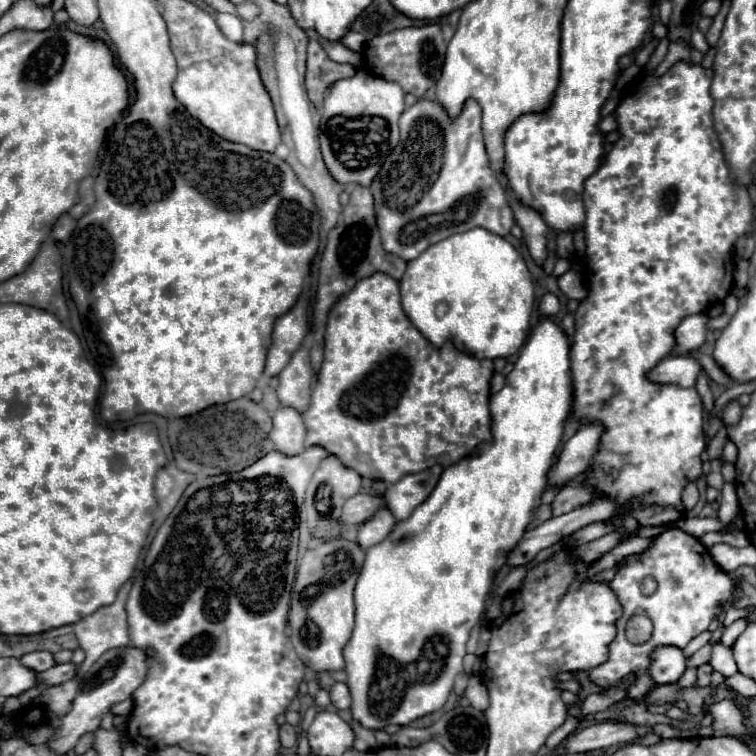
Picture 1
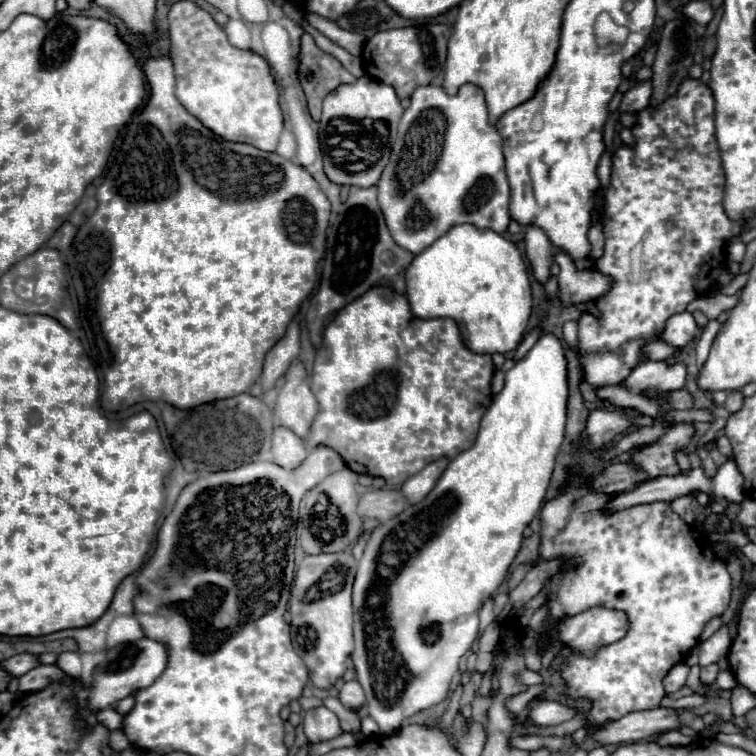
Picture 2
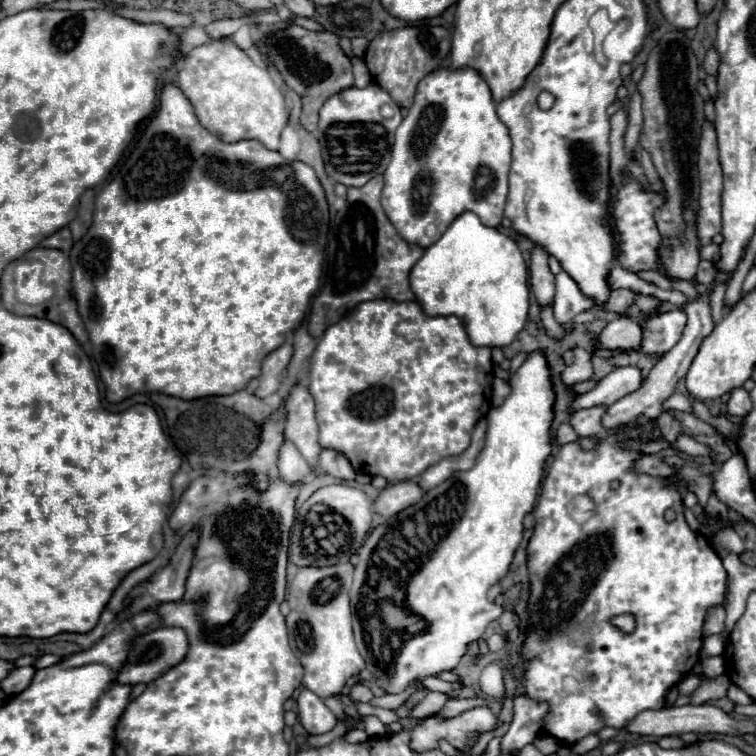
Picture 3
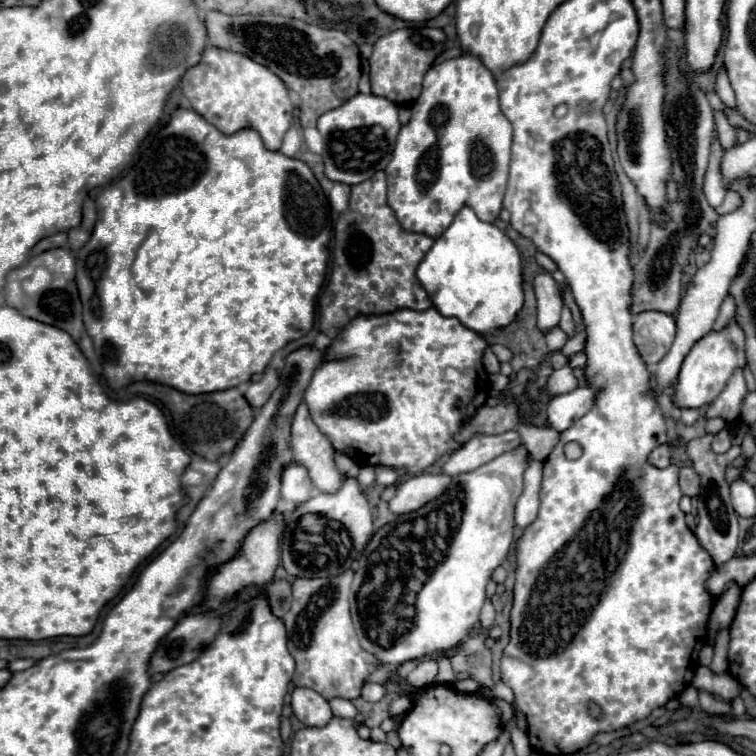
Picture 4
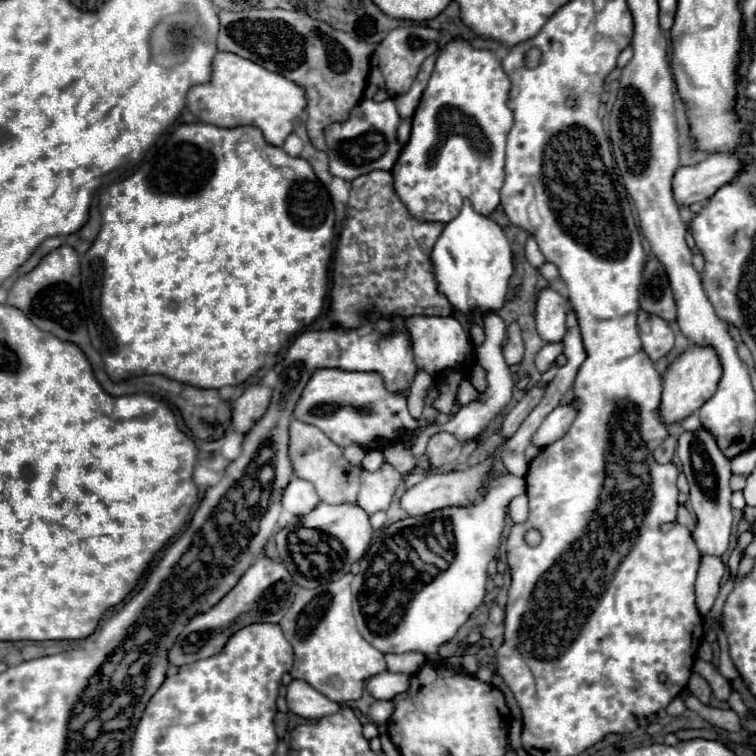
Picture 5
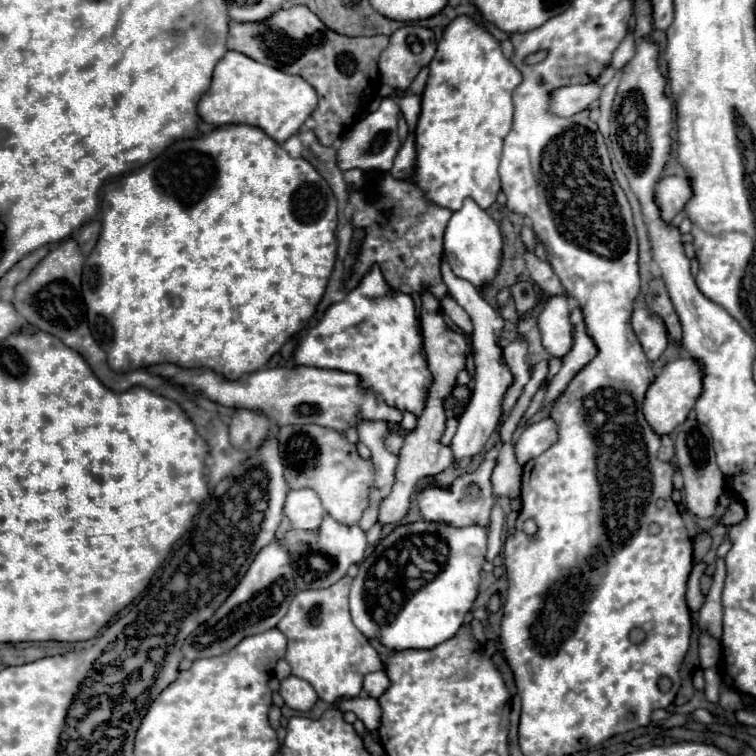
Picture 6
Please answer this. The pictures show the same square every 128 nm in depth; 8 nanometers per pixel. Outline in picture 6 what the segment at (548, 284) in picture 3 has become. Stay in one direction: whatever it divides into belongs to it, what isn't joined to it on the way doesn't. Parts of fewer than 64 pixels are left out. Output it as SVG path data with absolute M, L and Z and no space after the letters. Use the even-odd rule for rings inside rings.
M550 296L538 314L542 344L550 356L562 358L572 348L572 326L568 316L570 308L566 296Z

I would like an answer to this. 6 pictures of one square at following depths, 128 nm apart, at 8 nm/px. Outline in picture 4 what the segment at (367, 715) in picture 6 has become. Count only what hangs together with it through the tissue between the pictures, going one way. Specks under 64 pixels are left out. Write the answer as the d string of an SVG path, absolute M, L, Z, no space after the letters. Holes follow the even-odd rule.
M296 688L292 692L292 710L302 724L312 728L324 728L324 724L332 720L328 700L310 688ZM404 694L404 696L400 696L400 698L396 698L392 704L390 704L390 712L392 712L392 716L396 716L396 714L402 714L402 712L408 712L412 708L412 700Z

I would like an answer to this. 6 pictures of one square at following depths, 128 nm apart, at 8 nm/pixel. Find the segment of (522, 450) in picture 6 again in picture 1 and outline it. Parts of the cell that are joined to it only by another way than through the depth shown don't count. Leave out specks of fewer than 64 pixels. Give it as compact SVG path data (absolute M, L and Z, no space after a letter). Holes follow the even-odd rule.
M668 356L654 370L650 370L650 380L658 384L676 384L682 388L696 386L702 366L692 356Z

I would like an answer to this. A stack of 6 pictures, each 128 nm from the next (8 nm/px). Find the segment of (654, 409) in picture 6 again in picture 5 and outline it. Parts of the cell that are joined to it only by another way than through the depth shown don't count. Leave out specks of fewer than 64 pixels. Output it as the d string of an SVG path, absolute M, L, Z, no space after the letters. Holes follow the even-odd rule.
M692 346L684 354L680 354L670 366L664 376L664 390L662 390L662 418L666 424L684 420L686 416L698 412L704 402L708 402L718 388L722 376L720 358L712 346Z

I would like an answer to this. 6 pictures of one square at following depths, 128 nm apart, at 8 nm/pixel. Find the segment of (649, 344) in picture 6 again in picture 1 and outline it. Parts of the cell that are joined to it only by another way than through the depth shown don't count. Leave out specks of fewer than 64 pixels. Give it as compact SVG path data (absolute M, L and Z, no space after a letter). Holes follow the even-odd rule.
M694 314L686 316L680 326L676 328L676 342L680 352L692 352L698 350L706 342L706 332L708 332L708 316L704 314Z

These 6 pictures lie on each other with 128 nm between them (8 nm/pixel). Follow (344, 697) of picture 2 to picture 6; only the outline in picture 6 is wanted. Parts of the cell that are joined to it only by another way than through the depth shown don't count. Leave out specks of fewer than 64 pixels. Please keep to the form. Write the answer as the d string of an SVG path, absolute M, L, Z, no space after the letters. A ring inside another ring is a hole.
M384 670L372 672L372 674L368 674L368 676L364 678L364 690L366 690L368 696L372 696L372 698L380 698L380 696L388 690L388 684L390 684L390 680L388 680L388 676L386 676Z

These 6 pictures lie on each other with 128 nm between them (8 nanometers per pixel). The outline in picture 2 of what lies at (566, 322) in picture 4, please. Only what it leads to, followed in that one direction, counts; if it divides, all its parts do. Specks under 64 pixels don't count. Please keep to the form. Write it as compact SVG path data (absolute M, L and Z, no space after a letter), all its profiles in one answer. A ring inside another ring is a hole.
M554 248L554 260L560 266L558 286L560 286L560 300L564 304L580 304L608 292L610 288L608 276L596 270L576 270L574 260L560 248Z

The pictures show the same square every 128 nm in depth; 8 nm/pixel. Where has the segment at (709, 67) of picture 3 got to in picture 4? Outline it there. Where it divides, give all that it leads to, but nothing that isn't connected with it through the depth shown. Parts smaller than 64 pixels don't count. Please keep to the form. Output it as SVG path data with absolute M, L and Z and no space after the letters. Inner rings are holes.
M720 68L715 82L715 91L727 107L735 109L736 99L724 68Z

